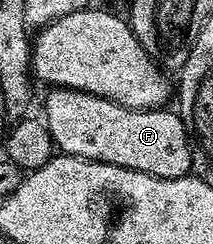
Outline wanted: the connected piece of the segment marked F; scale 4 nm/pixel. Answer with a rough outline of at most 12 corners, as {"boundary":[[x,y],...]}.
{"boundary":[[64,86],[41,117],[62,153],[186,178],[171,108],[134,110]]}

